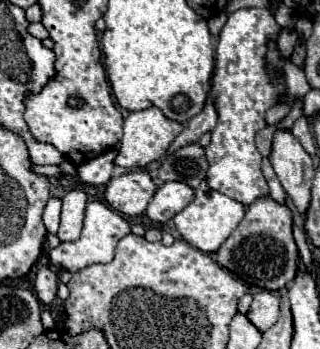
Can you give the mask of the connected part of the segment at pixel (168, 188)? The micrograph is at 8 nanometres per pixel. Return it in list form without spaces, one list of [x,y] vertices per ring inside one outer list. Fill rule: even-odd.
[[[178,181],[164,183],[152,197],[152,201],[146,209],[146,215],[152,221],[166,223],[176,213],[180,213],[186,205],[190,205],[192,199],[194,199],[194,189],[190,189],[190,185],[182,185]]]

